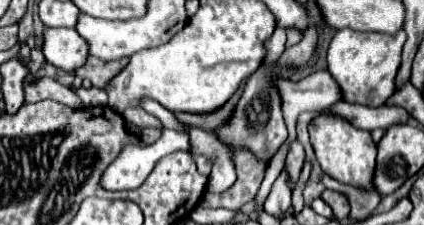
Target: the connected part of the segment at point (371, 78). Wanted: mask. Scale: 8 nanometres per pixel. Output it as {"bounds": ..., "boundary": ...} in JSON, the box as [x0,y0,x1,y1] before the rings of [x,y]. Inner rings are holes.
{"bounds":[327,29,405,105],"boundary":[[[339,29],[327,49],[327,67],[337,81],[343,101],[361,105],[383,105],[395,91],[395,75],[401,61],[401,49],[405,43],[405,31],[397,35],[385,33],[361,33],[353,29]]]}

